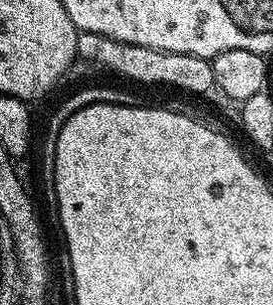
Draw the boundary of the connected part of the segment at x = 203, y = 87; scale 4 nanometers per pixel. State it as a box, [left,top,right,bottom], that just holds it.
[78,32,215,95]

